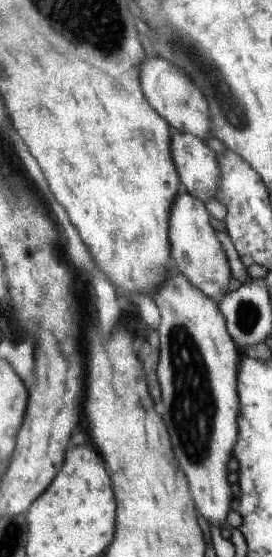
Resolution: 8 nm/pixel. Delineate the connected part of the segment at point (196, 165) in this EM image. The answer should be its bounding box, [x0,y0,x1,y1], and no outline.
[170,130,220,203]

